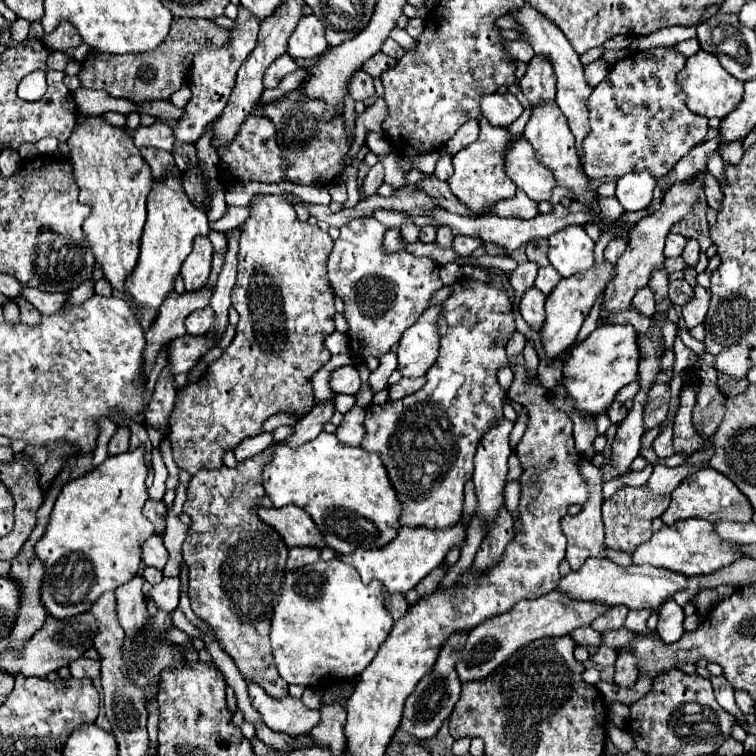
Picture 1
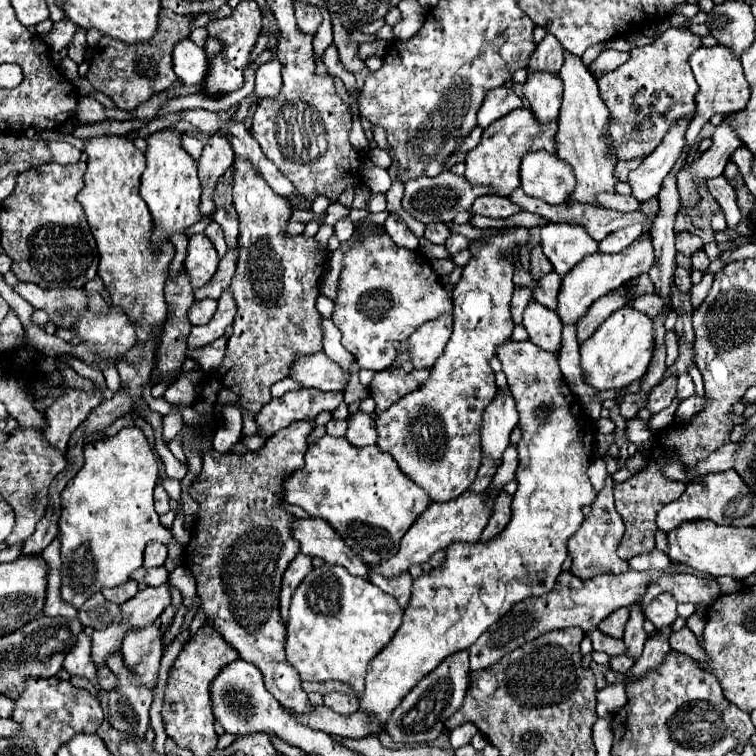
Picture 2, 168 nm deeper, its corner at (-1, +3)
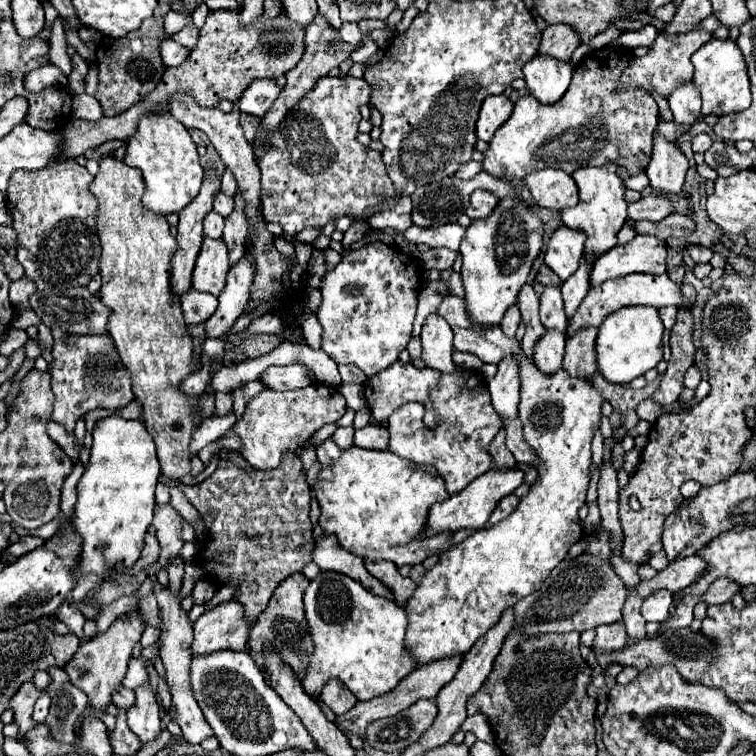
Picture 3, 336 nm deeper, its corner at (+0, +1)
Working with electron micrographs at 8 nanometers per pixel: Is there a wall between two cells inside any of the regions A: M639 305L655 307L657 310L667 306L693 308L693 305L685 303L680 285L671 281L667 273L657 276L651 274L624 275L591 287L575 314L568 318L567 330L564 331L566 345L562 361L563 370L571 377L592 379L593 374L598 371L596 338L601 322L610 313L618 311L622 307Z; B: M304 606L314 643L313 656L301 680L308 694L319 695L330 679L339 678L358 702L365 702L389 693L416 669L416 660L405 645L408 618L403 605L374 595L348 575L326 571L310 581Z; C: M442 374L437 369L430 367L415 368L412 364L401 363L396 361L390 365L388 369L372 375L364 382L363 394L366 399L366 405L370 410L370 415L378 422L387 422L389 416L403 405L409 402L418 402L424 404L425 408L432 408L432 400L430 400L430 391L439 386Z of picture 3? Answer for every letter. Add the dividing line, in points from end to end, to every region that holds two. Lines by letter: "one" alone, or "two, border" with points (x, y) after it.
A: two, border (597, 329), (594, 327), (583, 328), (566, 338)
B: one
C: one

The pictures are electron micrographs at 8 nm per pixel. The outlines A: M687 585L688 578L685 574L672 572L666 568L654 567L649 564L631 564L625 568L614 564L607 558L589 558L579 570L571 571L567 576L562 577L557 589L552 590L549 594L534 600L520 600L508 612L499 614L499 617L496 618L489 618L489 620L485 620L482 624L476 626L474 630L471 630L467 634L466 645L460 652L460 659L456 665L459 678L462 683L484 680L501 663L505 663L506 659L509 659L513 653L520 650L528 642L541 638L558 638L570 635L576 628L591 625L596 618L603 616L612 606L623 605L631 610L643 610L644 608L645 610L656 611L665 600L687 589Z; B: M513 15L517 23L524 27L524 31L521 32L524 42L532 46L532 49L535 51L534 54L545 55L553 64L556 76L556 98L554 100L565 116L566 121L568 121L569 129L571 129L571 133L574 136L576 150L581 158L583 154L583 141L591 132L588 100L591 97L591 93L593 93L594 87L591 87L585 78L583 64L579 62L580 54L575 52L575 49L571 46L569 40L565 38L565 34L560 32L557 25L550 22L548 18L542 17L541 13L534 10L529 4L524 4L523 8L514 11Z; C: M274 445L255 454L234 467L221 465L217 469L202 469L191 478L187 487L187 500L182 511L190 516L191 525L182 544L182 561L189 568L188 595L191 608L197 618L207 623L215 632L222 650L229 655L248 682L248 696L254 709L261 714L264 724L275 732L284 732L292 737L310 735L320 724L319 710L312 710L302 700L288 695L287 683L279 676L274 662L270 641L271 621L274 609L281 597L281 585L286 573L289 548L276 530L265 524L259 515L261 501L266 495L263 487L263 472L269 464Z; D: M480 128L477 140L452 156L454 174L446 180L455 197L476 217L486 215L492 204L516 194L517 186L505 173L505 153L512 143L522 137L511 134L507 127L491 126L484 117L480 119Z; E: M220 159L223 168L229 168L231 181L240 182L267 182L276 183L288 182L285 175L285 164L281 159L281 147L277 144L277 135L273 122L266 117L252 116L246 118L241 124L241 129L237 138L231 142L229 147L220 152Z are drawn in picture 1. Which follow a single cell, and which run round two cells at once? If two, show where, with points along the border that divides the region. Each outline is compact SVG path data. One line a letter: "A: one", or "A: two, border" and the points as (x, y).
A: two, border (555, 589), (574, 599), (604, 601), (610, 606)
B: one
C: two, border (248, 683), (250, 681), (256, 683), (270, 697), (280, 698), (288, 695)
D: one
E: one

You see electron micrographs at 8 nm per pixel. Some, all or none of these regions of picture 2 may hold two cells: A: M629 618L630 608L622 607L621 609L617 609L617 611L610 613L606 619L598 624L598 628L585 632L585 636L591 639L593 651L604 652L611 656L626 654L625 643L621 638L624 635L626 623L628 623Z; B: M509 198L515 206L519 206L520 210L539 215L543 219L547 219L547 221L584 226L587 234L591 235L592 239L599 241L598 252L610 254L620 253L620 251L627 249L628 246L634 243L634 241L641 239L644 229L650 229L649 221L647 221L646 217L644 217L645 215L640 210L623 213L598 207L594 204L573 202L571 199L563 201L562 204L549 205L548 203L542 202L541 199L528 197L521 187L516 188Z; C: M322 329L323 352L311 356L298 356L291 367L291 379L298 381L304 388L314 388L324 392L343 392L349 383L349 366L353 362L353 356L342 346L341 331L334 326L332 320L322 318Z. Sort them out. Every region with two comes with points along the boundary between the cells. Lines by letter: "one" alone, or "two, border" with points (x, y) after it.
A: two, border (597, 629), (603, 633), (620, 638)
B: two, border (644, 228), (638, 222), (633, 222), (606, 234), (599, 241)
C: two, border (322, 352), (329, 356), (347, 376)

